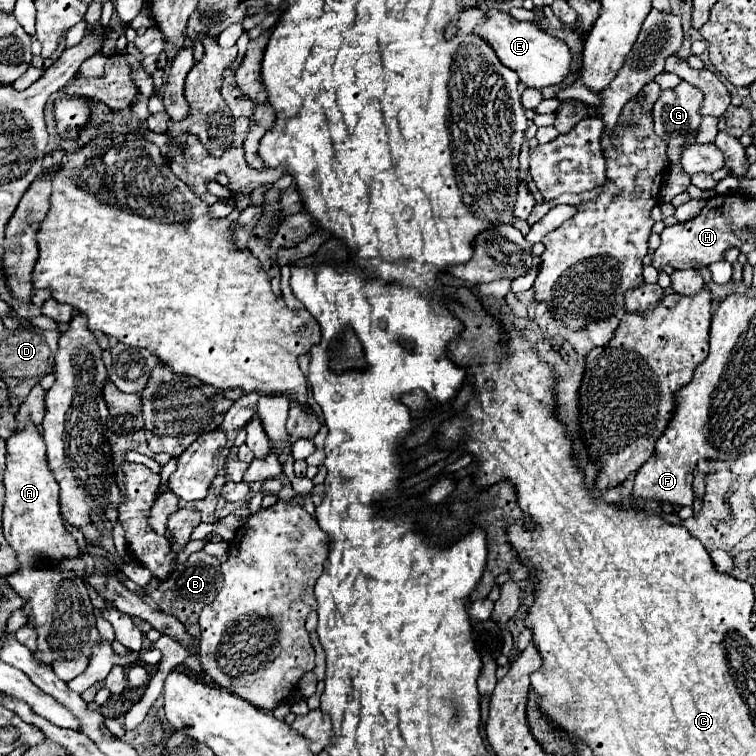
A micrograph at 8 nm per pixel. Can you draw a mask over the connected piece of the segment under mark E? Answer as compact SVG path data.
M491 9L491 11L487 11L487 15L489 15L489 19L483 25L477 25L475 33L481 35L495 49L495 53L503 65L517 71L519 81L525 87L543 89L543 87L559 85L569 75L573 55L571 55L569 47L565 45L565 41L545 33L535 23L515 21L509 13L503 13L499 9Z

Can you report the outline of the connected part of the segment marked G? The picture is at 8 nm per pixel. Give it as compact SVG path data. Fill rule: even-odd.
M681 81L677 87L661 91L653 107L653 127L661 139L667 139L667 159L671 159L671 165L679 163L679 157L685 151L685 147L695 145L697 129L701 123L701 115L699 115L701 103L703 103L703 93L697 87L691 87L691 83Z

